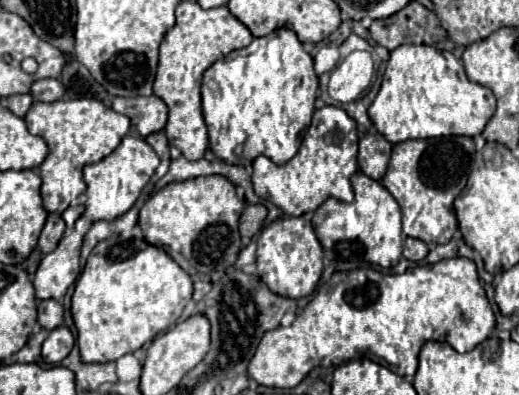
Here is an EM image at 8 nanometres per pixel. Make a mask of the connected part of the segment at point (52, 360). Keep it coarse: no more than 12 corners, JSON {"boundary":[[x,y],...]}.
{"boundary":[[66,326],[50,330],[42,344],[46,364],[60,364],[72,350]]}

